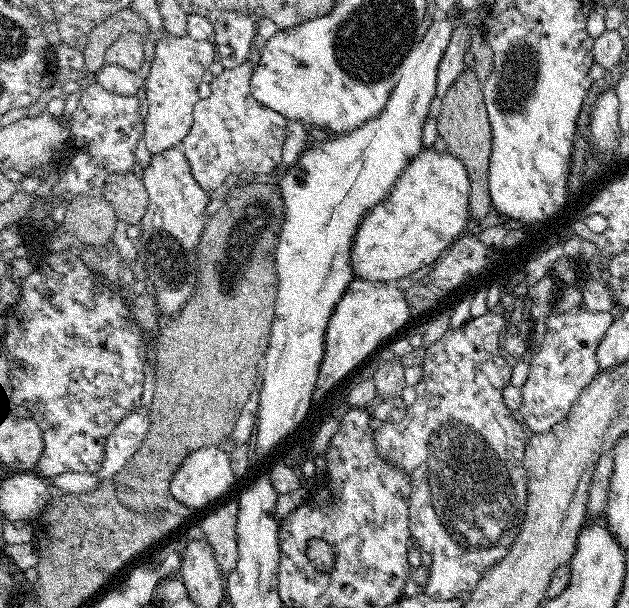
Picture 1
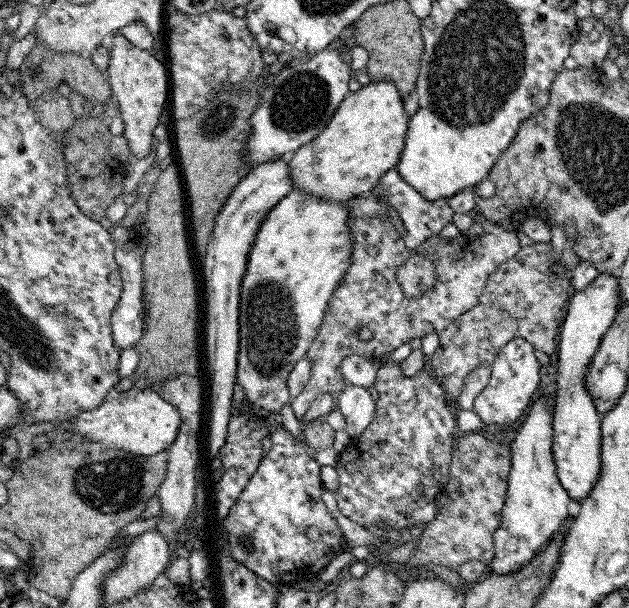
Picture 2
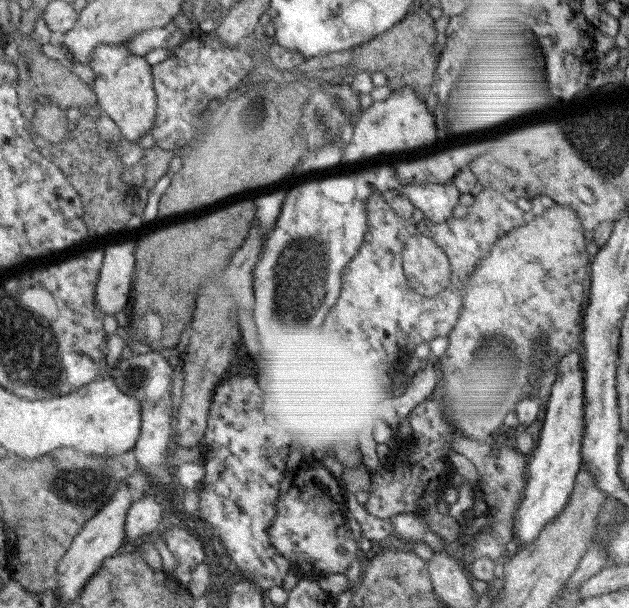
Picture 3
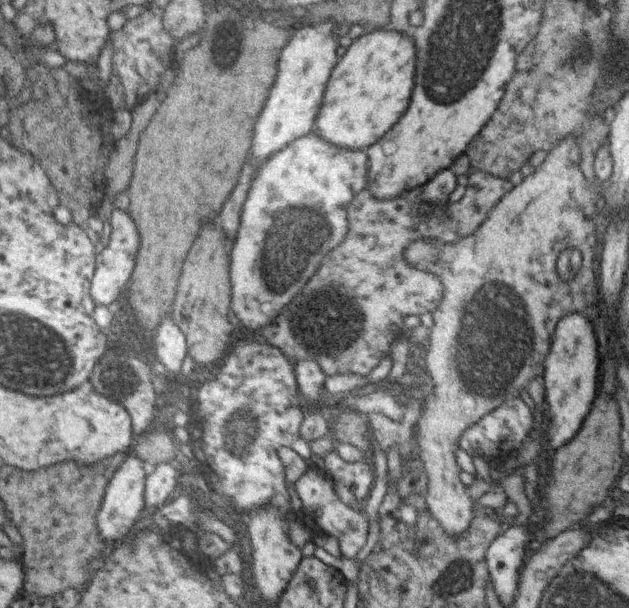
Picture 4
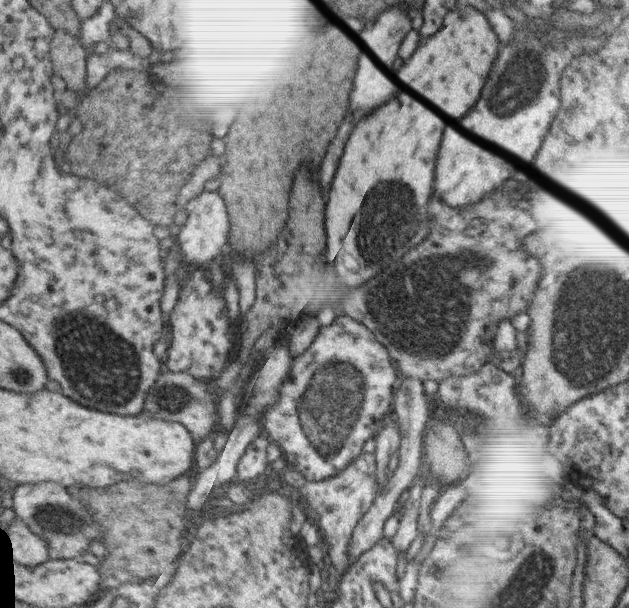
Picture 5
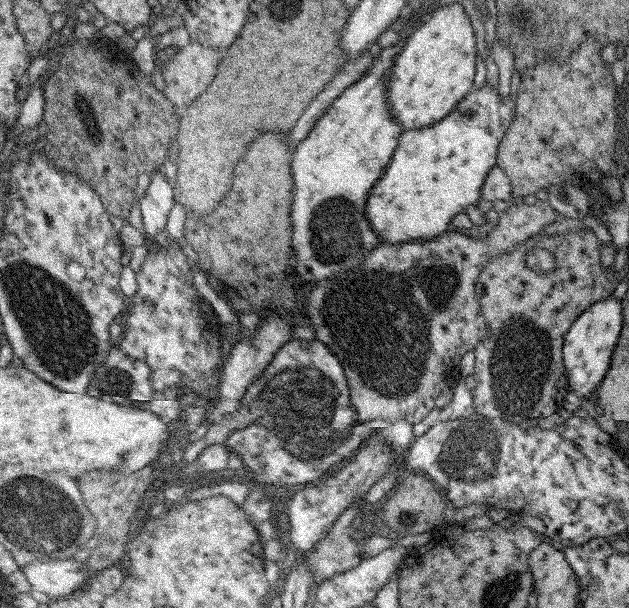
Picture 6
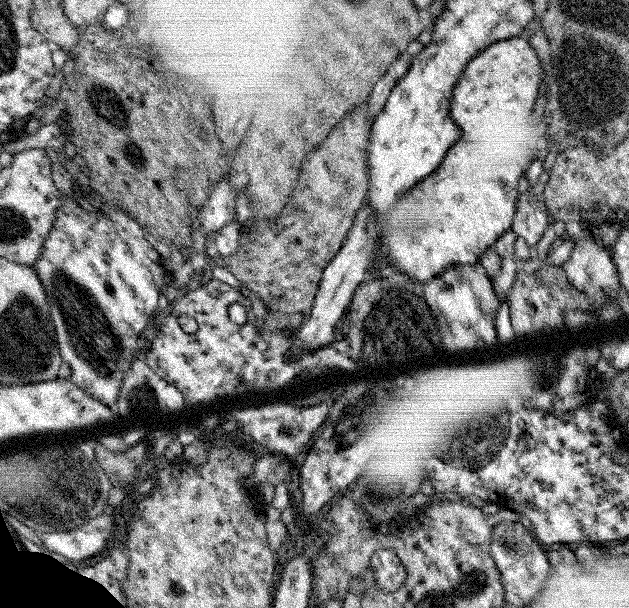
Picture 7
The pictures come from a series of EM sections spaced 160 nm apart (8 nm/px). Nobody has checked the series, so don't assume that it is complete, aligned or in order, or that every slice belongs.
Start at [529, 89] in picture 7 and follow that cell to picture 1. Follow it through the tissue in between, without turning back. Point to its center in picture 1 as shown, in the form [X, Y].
[405, 238]

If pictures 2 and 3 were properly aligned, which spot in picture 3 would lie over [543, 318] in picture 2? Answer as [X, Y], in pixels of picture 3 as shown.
[557, 301]

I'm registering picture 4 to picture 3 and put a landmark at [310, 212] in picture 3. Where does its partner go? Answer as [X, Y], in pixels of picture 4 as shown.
[282, 206]

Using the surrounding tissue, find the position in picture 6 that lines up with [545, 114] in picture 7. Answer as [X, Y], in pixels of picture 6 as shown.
[497, 75]

